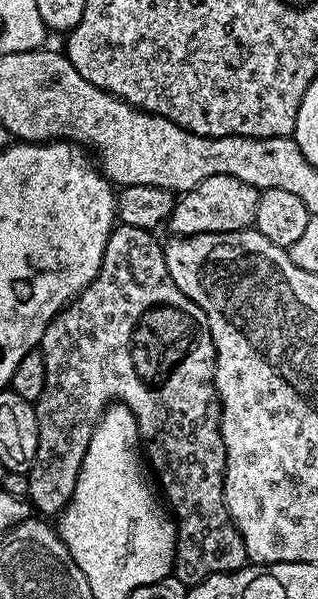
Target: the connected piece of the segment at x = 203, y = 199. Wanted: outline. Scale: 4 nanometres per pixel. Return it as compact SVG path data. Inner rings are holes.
M211 176L195 189L184 191L177 199L167 221L171 234L176 237L189 235L220 234L227 231L248 229L255 220L260 191L231 176Z

